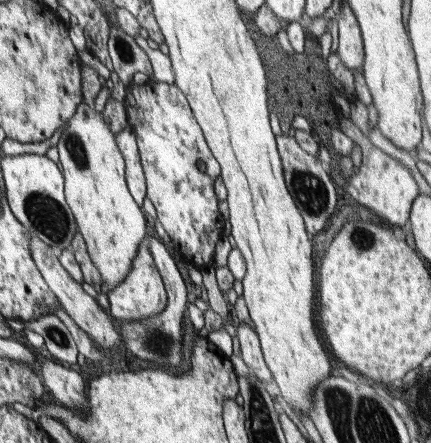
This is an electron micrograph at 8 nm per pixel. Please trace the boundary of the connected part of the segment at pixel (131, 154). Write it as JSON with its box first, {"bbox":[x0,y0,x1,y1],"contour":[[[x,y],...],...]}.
{"bbox":[115,124,147,206],"contour":[[[127,124],[127,128],[123,128],[121,132],[115,134],[115,144],[125,158],[125,176],[127,176],[129,192],[135,198],[135,202],[141,206],[143,196],[147,196],[147,182],[145,182],[145,172],[141,166],[137,140],[135,140],[135,134],[131,132],[129,124]]]}

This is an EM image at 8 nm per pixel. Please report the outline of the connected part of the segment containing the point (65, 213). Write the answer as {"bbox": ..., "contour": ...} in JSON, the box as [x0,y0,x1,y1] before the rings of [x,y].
{"bbox":[1,154,77,254],"contour":[[[19,154],[19,156],[3,156],[1,170],[3,170],[7,200],[19,224],[23,224],[33,238],[39,238],[45,244],[49,244],[57,254],[67,250],[77,230],[77,222],[73,218],[71,208],[67,208],[63,202],[65,178],[61,178],[57,164],[45,158],[45,154],[43,156]]]}

